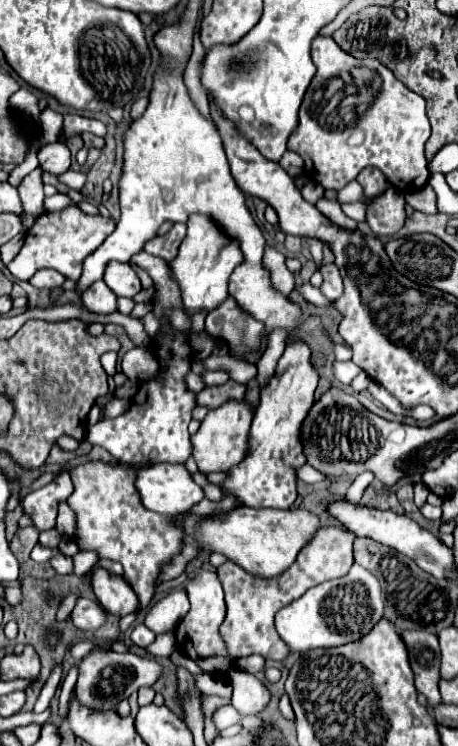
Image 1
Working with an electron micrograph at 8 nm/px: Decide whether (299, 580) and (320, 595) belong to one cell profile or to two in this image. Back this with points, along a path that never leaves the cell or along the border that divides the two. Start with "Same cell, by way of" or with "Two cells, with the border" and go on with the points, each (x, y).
Two cells, with the border (277, 613), (293, 600), (301, 597), (308, 589), (320, 585), (320, 583), (325, 583), (330, 579), (343, 577), (350, 569)

